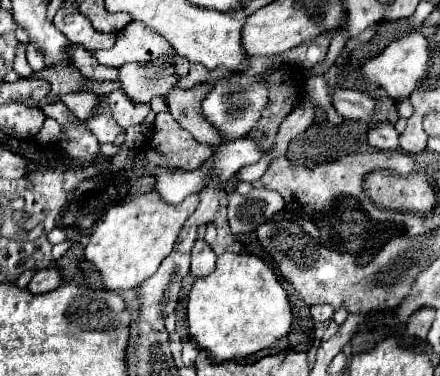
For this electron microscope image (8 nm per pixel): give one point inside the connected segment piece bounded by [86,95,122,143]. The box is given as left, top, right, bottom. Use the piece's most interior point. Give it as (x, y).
(103, 126)

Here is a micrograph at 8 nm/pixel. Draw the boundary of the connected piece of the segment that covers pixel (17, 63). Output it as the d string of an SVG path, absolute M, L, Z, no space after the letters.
M19 43L16 51L16 59L14 59L14 71L20 73L20 77L28 77L32 73L28 61L26 61L26 45Z

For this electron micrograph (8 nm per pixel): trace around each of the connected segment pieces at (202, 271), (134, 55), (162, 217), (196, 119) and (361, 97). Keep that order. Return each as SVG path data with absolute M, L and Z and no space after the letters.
M196 241L192 247L192 275L204 277L212 273L216 267L216 253L210 249L206 241Z
M132 21L124 31L118 33L116 47L108 51L96 51L94 57L98 63L108 65L108 67L120 67L124 63L146 63L156 57L170 57L174 59L174 65L178 67L180 77L188 75L188 61L178 63L178 57L174 55L170 43L146 27L142 21Z
M144 193L108 209L84 247L84 257L102 275L106 289L136 289L146 281L172 251L184 221L196 211L198 195L190 195L178 205L164 203L156 193Z
M200 83L190 89L178 87L172 93L168 93L168 105L170 105L170 113L180 123L180 127L190 131L196 141L202 141L210 147L218 147L224 139L218 133L218 129L210 121L206 121L200 107L208 89L212 89L212 83Z
M336 89L332 99L334 99L332 105L344 119L362 119L370 123L370 115L374 111L374 99L370 99L366 93L354 89L352 91Z

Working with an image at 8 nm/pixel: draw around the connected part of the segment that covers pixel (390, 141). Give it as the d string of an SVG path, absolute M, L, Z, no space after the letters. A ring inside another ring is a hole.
M378 125L378 127L370 127L370 133L368 133L368 141L372 147L376 149L388 149L388 151L394 151L400 147L398 143L398 133L392 125Z

